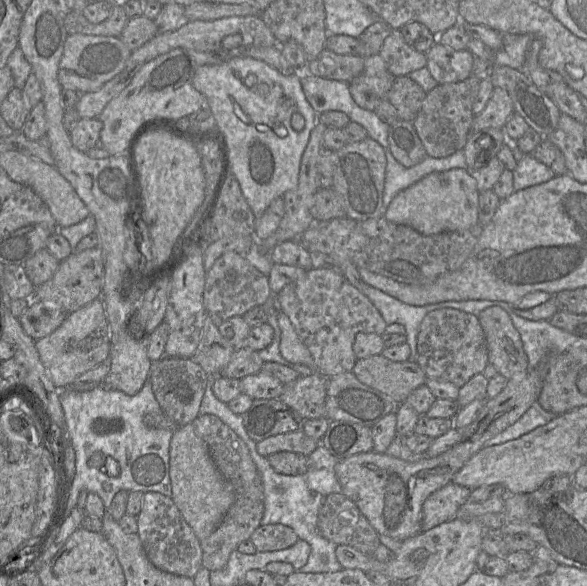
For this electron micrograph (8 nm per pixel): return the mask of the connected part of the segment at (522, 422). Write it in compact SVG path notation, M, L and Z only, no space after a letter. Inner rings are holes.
M536 400L514 424L487 440L485 447L499 445L519 438L533 429L545 425L557 416L554 413L544 410Z

